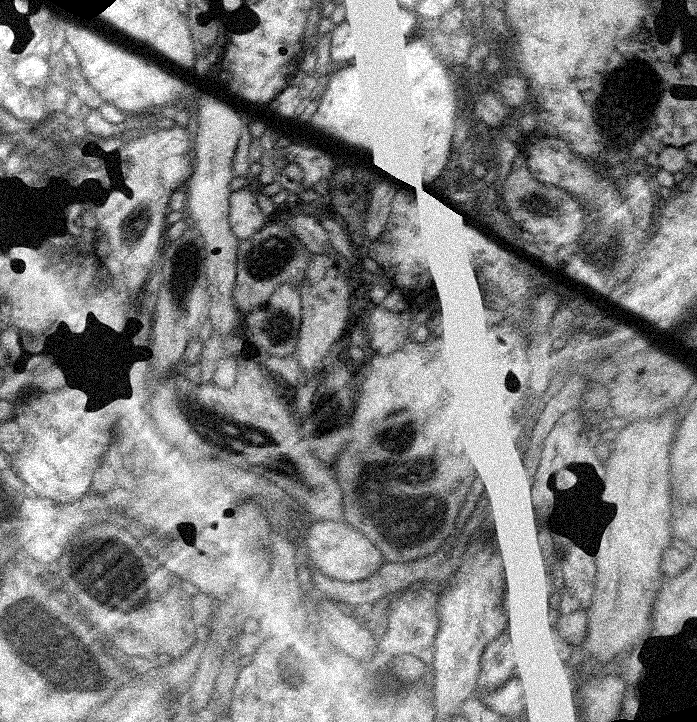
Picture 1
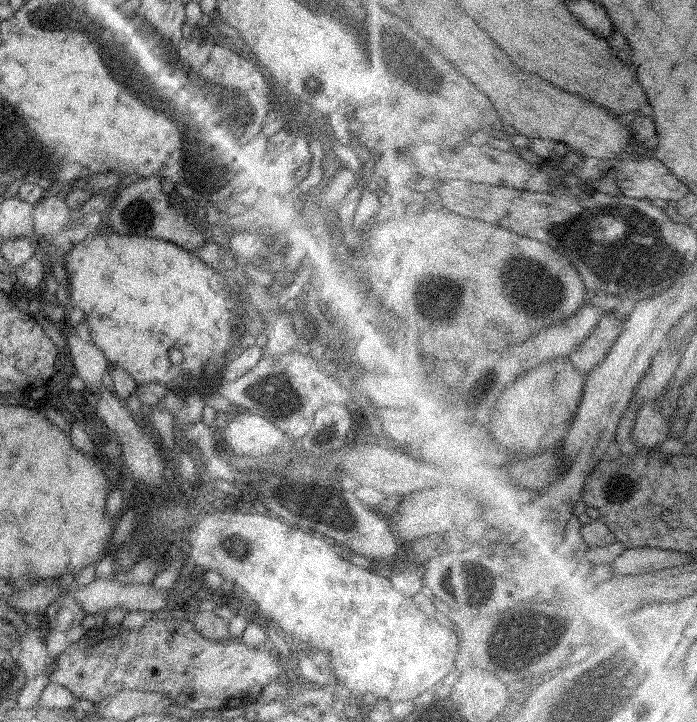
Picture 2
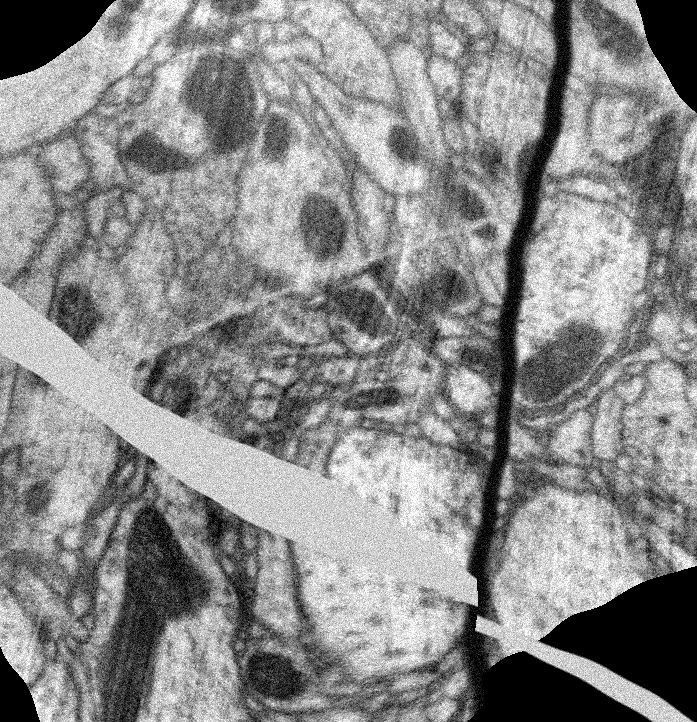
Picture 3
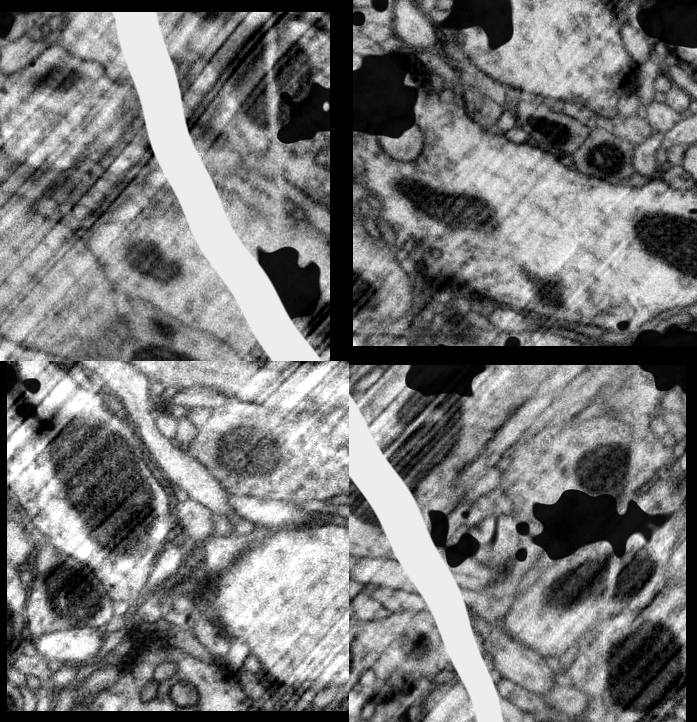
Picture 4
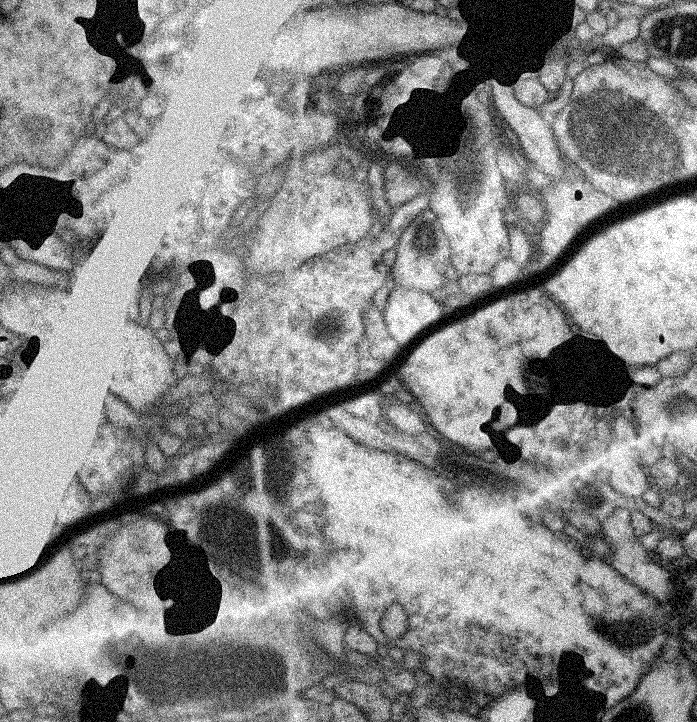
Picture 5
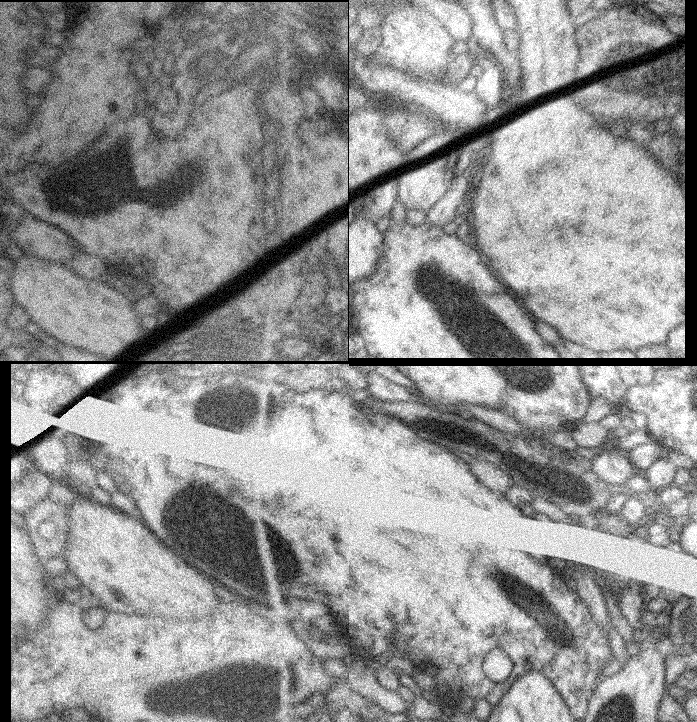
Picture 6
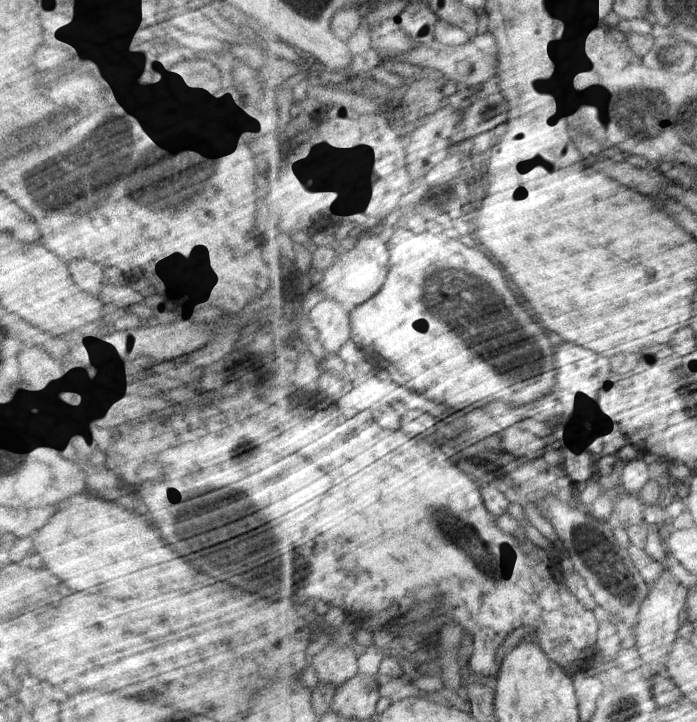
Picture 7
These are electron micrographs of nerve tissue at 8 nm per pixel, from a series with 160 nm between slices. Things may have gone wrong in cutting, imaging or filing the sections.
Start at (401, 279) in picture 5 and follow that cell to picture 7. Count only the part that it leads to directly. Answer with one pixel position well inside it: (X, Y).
(427, 147)

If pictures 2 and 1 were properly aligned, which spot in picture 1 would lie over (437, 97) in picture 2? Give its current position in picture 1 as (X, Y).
(637, 377)

